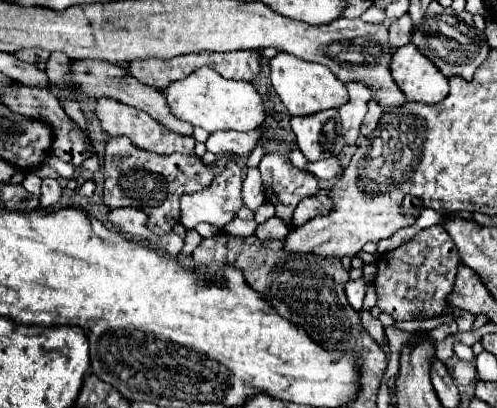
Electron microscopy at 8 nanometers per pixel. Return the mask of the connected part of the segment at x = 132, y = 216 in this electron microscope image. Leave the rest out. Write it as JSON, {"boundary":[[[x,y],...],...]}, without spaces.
{"boundary":[[[133,207],[109,211],[109,223],[121,233],[147,233],[147,229],[145,229],[147,215]]]}

